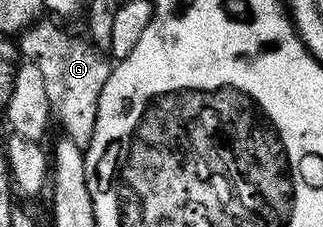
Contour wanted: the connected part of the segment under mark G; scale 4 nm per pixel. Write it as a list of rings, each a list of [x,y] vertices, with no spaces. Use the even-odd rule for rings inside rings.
[[[40,17],[29,27],[21,32],[18,39],[20,54],[27,62],[34,62],[42,72],[42,77],[46,78],[47,95],[53,101],[54,113],[58,123],[61,123],[63,134],[74,141],[79,148],[85,149],[93,136],[94,121],[97,120],[98,98],[102,93],[102,86],[109,80],[109,73],[112,65],[107,56],[102,57],[103,52],[93,46],[86,39],[78,41],[72,39],[67,33],[60,29],[51,18]]]

